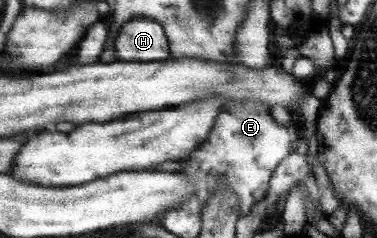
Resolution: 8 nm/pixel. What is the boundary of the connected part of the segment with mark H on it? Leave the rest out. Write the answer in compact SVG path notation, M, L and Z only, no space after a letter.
M151 18L128 21L113 48L120 62L162 62L172 57L166 29Z

